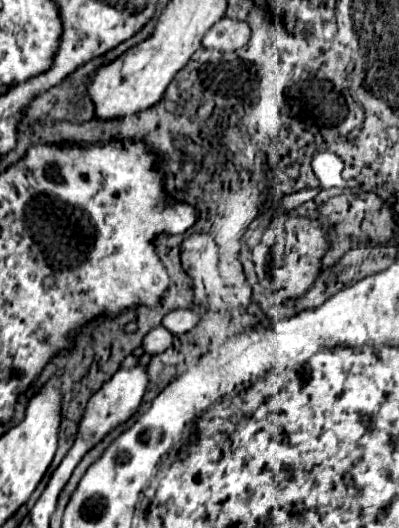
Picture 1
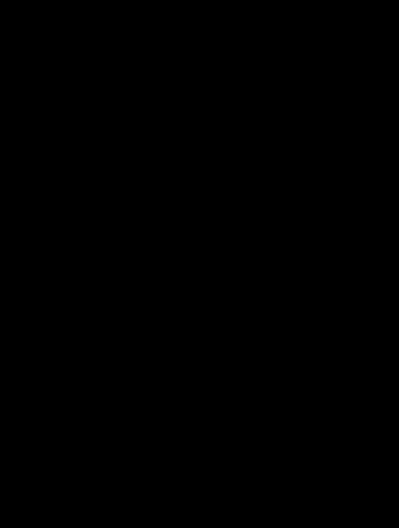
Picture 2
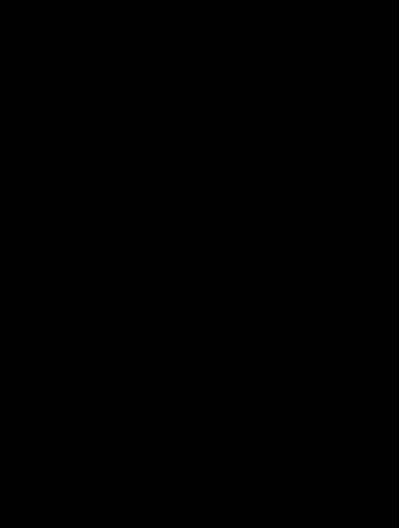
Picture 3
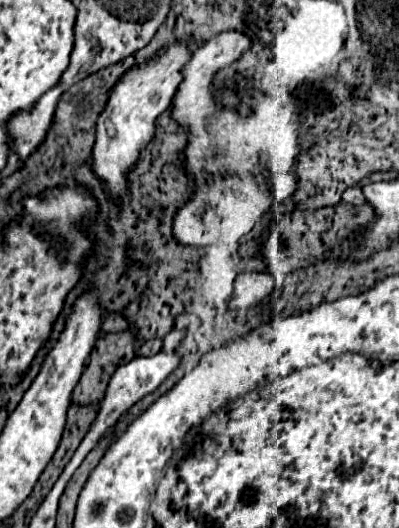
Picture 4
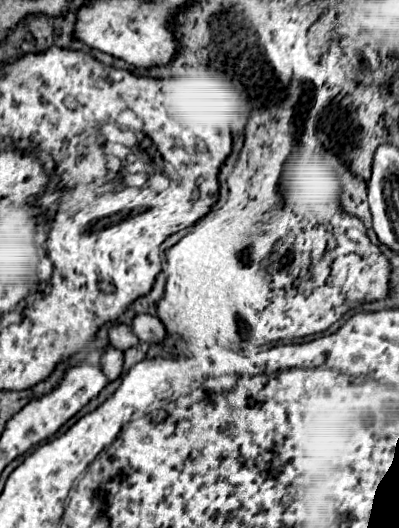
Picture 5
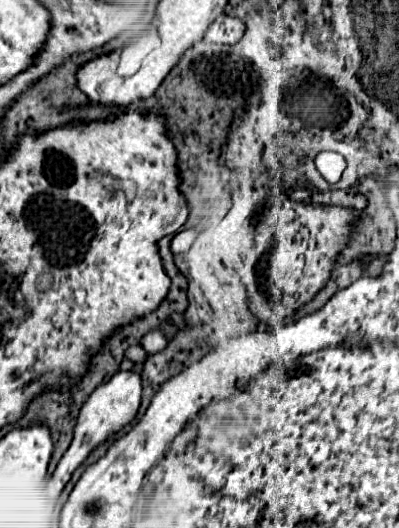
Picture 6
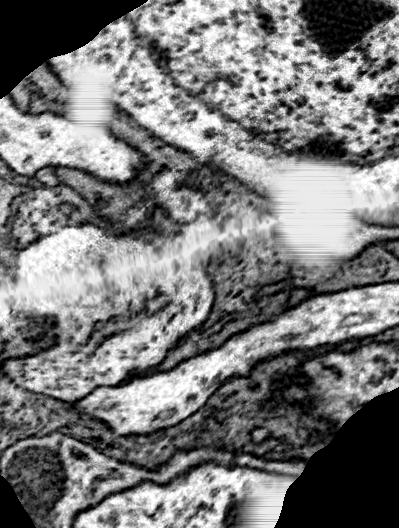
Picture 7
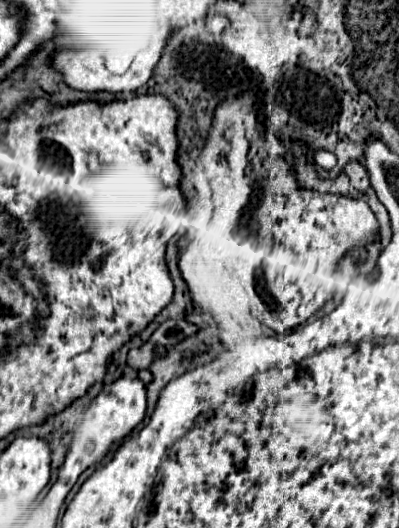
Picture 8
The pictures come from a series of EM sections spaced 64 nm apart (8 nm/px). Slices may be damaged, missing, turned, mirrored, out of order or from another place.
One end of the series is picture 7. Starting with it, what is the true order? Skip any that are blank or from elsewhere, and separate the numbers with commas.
7, 4, 1, 6, 8, 5

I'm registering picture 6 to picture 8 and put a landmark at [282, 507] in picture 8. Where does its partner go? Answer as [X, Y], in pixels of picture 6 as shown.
[276, 504]

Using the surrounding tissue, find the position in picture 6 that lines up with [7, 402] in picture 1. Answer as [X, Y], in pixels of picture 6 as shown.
[7, 402]

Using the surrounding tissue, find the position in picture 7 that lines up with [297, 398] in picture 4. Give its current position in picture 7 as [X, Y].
[241, 99]

